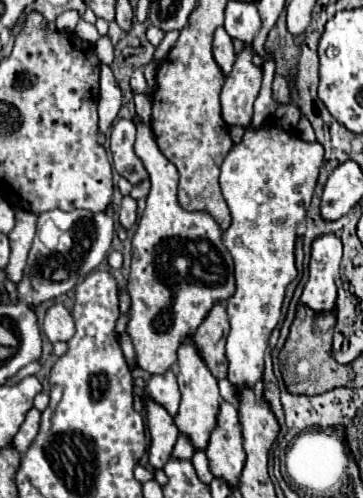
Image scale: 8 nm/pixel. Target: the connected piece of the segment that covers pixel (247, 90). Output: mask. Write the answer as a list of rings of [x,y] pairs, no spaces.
[[[244,48],[220,94],[222,118],[230,126],[246,126],[252,120],[252,104],[260,92],[262,70],[252,64],[250,48]]]

